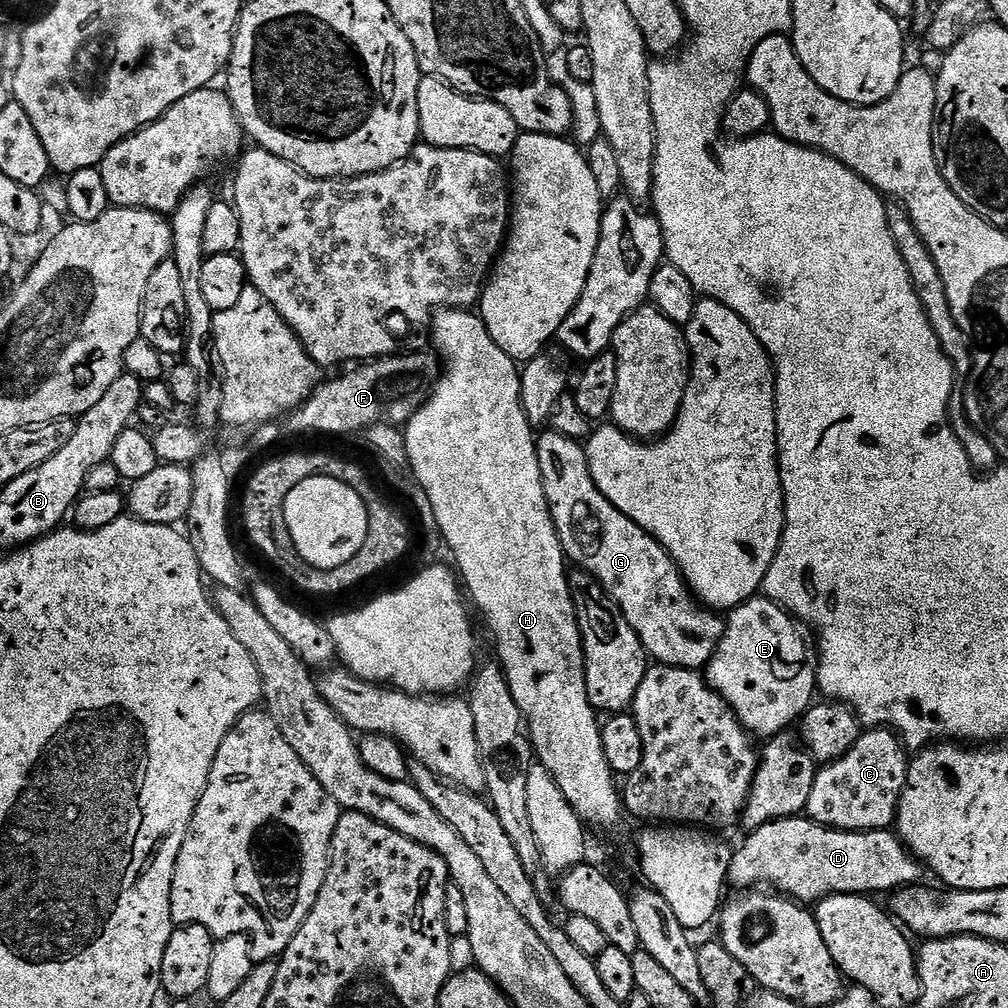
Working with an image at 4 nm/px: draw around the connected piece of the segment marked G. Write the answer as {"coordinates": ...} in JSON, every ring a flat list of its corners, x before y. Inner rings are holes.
{"coordinates":[[544,430,536,436,536,453,538,470,542,470,542,486,546,494,546,502,560,544,564,547,565,557,571,563,573,560,576,563,573,565,577,569,589,572,604,587,605,592,622,610,631,635,642,642,649,657,657,665,695,670,707,666,724,636,725,621,721,617,719,620,716,617,719,615,713,609,696,599,688,586,688,581,680,573,680,567,672,560,672,555,654,537,646,534,642,526,626,518,622,510,614,507,602,494,602,490,598,490,590,474,585,445,579,440,567,437,566,434]]}

